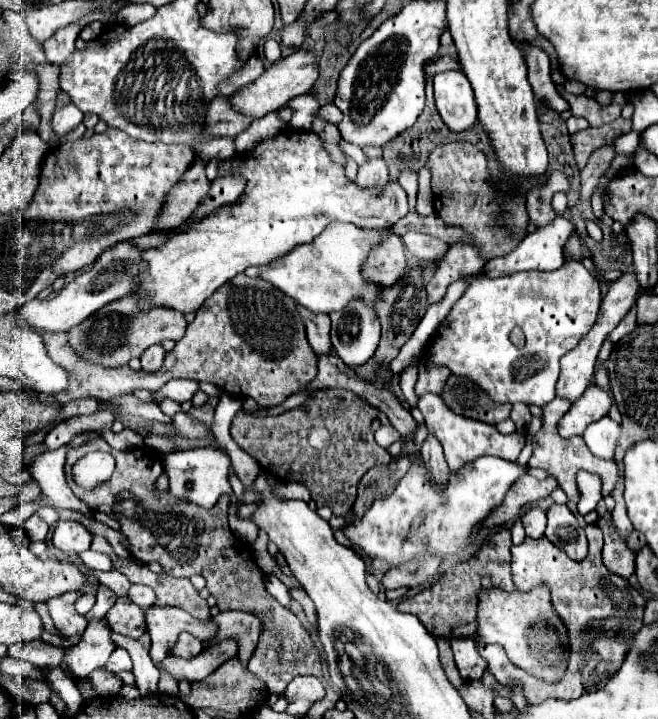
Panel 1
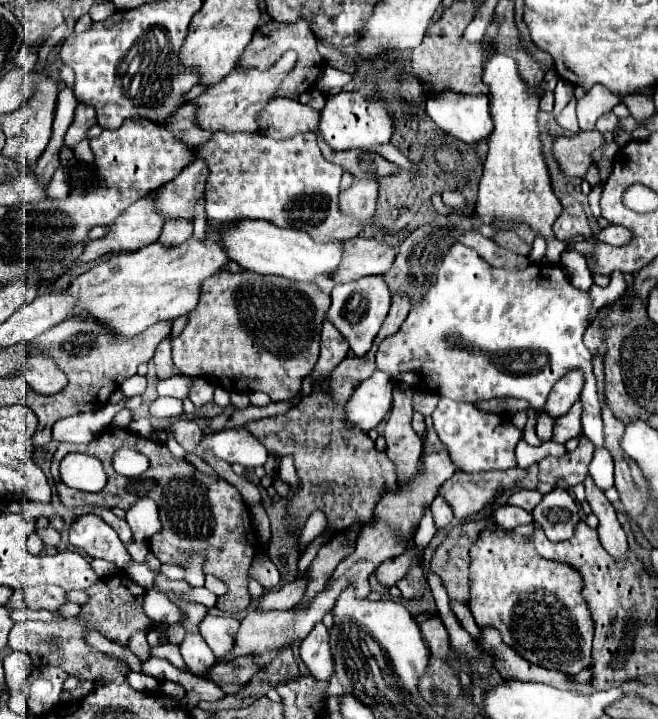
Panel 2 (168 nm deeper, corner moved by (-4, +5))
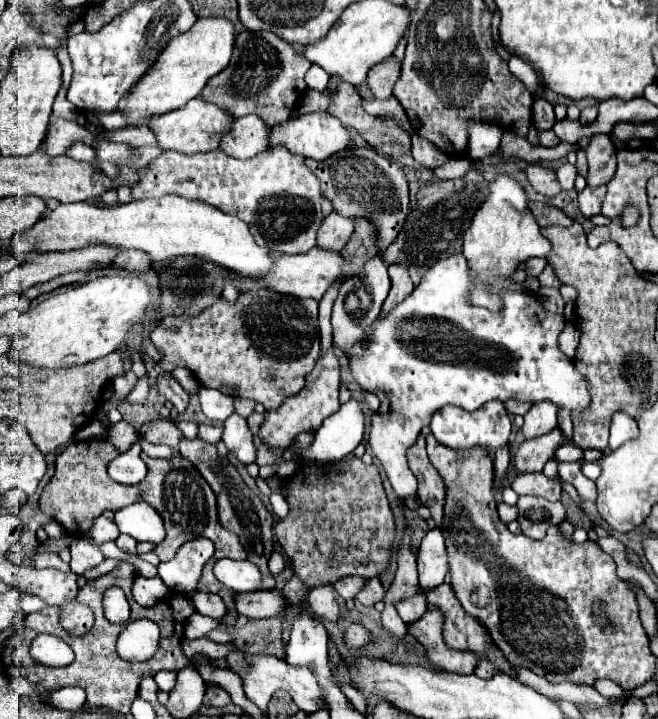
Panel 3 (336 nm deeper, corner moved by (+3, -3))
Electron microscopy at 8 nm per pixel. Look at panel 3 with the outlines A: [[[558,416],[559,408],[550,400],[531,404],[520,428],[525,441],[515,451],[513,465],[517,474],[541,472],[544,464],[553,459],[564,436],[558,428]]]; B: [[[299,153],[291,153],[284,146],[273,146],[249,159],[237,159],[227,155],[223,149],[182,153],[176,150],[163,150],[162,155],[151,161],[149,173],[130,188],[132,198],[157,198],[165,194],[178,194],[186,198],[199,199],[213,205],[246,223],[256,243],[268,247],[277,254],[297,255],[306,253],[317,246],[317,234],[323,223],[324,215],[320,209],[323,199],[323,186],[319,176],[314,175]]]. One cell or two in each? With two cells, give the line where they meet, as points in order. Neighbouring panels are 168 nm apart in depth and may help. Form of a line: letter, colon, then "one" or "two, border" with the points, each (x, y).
A: two, border (557, 427), (545, 434), (533, 436), (525, 440)
B: one

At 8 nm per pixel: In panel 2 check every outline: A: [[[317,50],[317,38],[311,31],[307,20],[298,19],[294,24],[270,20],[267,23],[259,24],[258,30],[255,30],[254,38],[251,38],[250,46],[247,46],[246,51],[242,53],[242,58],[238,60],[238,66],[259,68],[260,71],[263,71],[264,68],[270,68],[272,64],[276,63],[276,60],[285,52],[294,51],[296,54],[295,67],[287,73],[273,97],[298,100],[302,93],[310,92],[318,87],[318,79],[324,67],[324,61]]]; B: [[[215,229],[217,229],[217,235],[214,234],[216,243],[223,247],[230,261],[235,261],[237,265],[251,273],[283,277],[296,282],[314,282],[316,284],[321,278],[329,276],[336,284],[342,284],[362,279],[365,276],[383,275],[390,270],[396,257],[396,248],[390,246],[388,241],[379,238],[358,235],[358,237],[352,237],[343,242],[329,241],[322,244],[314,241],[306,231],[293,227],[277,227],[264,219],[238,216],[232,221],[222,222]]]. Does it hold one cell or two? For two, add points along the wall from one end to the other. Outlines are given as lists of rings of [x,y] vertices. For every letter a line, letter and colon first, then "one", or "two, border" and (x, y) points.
A: one
B: two, border (342, 242), (341, 261), (329, 275)

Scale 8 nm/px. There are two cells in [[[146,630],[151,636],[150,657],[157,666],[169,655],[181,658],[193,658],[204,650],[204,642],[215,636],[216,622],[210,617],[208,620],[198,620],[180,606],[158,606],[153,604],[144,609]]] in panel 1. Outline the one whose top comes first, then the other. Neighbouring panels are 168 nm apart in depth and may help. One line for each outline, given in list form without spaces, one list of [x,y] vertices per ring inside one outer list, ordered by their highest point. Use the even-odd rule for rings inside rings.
[[[153,604],[144,609],[146,630],[151,636],[150,657],[157,666],[169,655],[173,655],[173,647],[182,632],[189,632],[204,643],[215,636],[216,622],[198,620],[180,606],[158,606]]]
[[[182,632],[173,647],[173,655],[181,658],[193,658],[204,650],[204,643],[189,632]]]

